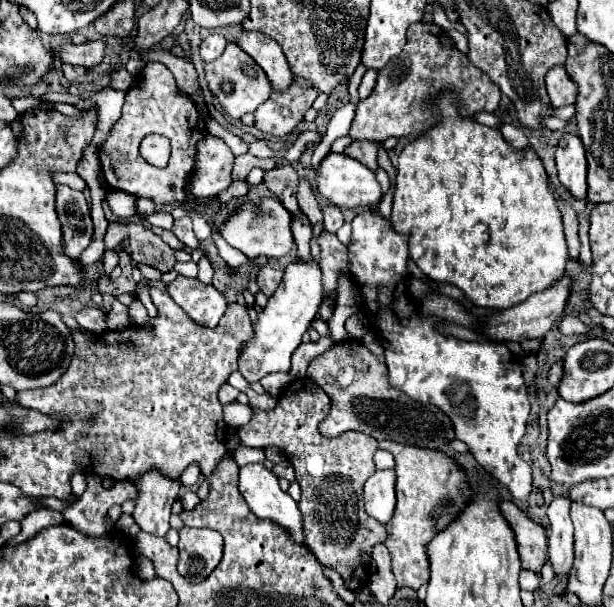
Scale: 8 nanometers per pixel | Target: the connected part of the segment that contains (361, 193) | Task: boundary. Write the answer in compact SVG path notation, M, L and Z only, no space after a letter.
M329 152L321 164L315 168L315 190L319 196L323 196L329 204L337 208L357 208L357 206L371 206L381 200L381 186L375 180L375 174L365 168L361 162L345 156L345 154L335 154Z

